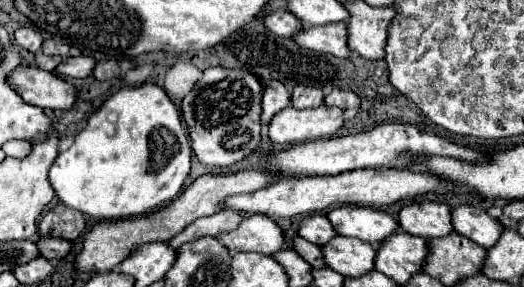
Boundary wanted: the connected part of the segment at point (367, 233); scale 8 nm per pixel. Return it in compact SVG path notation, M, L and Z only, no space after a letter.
M340 206L328 214L328 220L338 234L360 238L372 246L382 244L400 228L390 214L364 206Z

